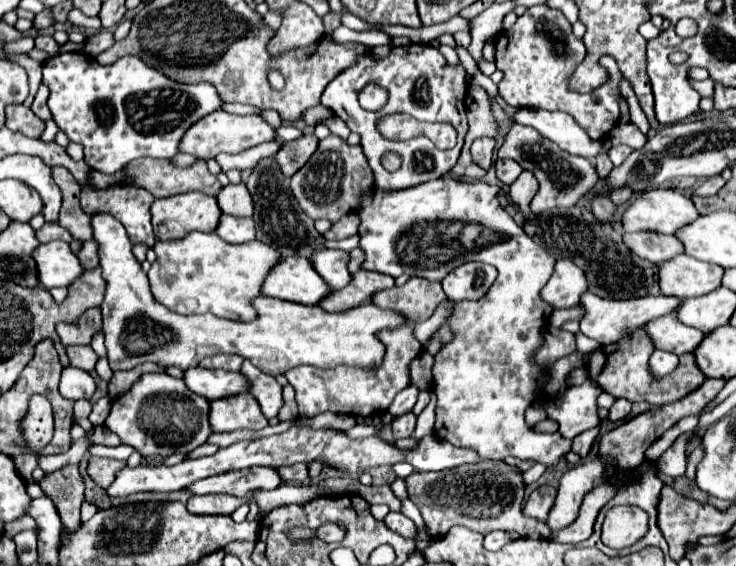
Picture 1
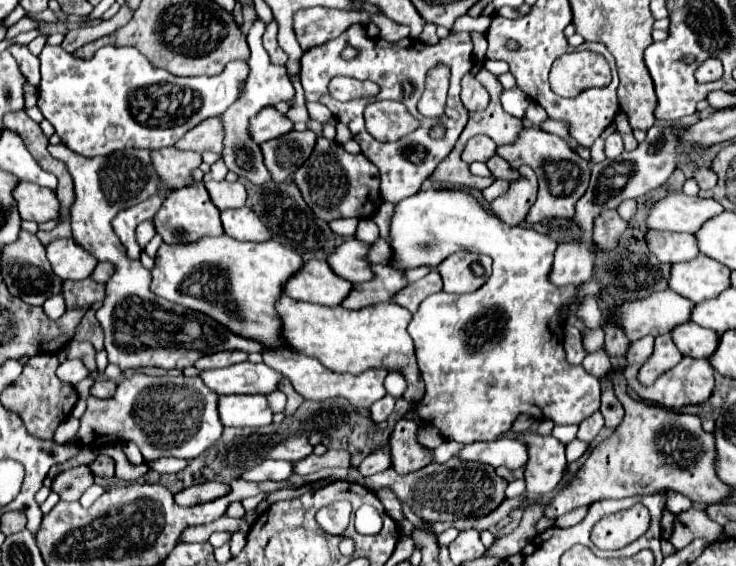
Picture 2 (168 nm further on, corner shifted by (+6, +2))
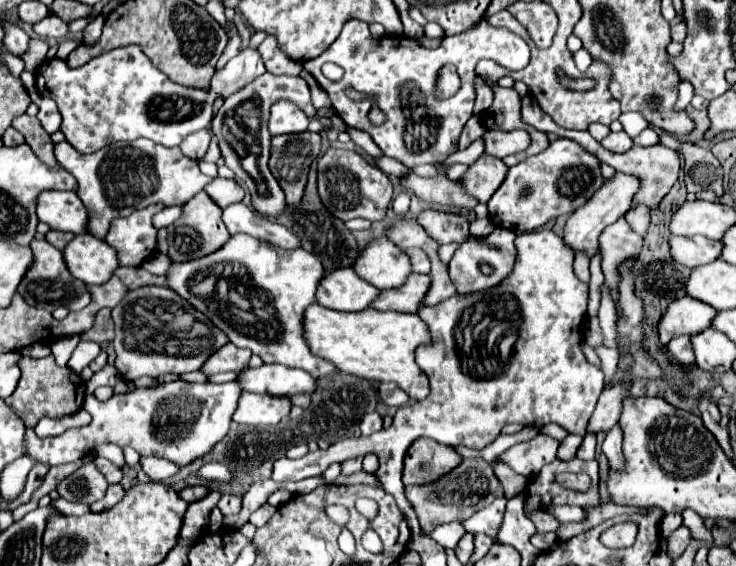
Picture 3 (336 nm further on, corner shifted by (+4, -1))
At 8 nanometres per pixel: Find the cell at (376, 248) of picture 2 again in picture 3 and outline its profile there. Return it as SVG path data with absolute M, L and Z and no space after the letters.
M409 248L409 250L407 250L407 254L409 254L411 262L413 262L415 272L419 272L419 274L429 274L431 264L429 264L429 256L425 254L425 250L423 250L423 248Z

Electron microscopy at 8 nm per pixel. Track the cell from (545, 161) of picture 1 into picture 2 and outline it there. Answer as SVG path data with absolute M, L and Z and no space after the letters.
M529 127L521 131L523 133L519 135L517 141L497 147L497 155L503 157L515 169L521 165L529 165L539 177L537 201L529 209L527 221L537 223L541 219L551 219L551 217L573 217L575 203L583 197L589 185L589 173L591 173L589 161L581 159L573 149L569 149L569 145L563 139L541 131L539 127Z

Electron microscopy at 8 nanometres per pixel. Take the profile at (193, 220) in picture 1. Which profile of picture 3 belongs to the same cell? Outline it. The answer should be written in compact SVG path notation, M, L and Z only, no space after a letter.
M199 192L183 206L183 216L169 226L169 258L173 262L187 262L195 258L203 258L215 250L219 250L227 242L227 228L221 220L221 208L205 194Z

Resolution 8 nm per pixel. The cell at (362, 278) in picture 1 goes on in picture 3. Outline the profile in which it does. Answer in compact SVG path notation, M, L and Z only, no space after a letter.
M413 274L409 280L393 290L383 290L381 296L371 304L377 310L395 310L417 314L423 306L423 298L431 286L431 278L425 274Z

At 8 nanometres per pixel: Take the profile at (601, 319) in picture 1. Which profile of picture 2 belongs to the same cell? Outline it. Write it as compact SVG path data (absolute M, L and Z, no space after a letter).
M667 289L667 291L661 291L661 293L653 293L649 297L643 297L643 299L637 299L637 301L613 307L611 319L607 323L609 325L617 325L619 329L625 329L625 335L631 341L637 341L637 339L641 339L645 335L657 337L657 335L669 333L675 325L681 325L681 323L689 321L691 307L693 307L693 301L689 301L689 299L673 293L671 289Z

